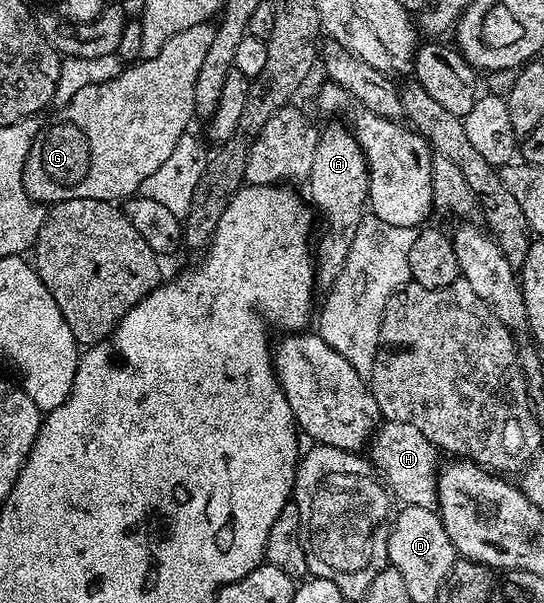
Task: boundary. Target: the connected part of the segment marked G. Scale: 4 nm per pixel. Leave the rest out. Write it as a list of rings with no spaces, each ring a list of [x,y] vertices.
[[[201,22],[197,26],[189,26],[189,30],[171,32],[156,56],[140,59],[135,62],[140,64],[132,68],[124,67],[112,80],[81,86],[69,101],[68,120],[59,120],[48,128],[47,125],[40,127],[35,141],[31,143],[23,167],[27,197],[38,204],[50,206],[73,198],[119,202],[136,195],[145,178],[164,165],[178,140],[190,129],[187,127],[195,116],[197,70],[201,70],[201,62],[213,43],[215,27],[214,23]]]

